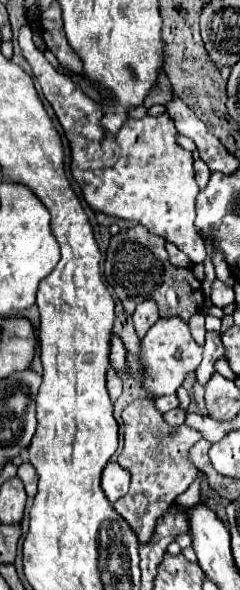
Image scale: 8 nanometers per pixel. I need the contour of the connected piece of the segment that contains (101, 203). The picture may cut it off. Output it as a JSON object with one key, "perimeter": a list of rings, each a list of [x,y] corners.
{"perimeter":[[[29,26],[19,30],[21,54],[29,60],[33,76],[39,80],[45,98],[53,106],[65,136],[71,144],[73,176],[81,184],[83,196],[93,210],[145,224],[151,232],[157,232],[167,242],[177,244],[179,250],[191,256],[193,262],[205,260],[203,238],[195,232],[195,198],[199,186],[195,182],[193,156],[177,142],[177,130],[169,114],[145,116],[141,120],[129,118],[119,134],[109,134],[101,128],[101,106],[85,96],[71,78],[59,74],[33,44],[33,32]]]}

